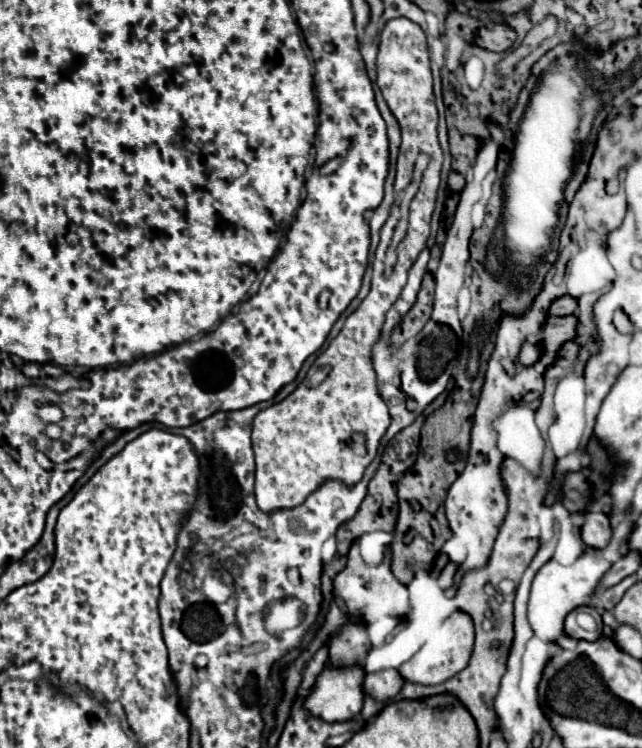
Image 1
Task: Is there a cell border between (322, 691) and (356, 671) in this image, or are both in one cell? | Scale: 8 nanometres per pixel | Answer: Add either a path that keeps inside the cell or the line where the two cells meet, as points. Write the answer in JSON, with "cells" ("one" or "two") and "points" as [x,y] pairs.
{"cells":"one","points":[[340,684]]}

